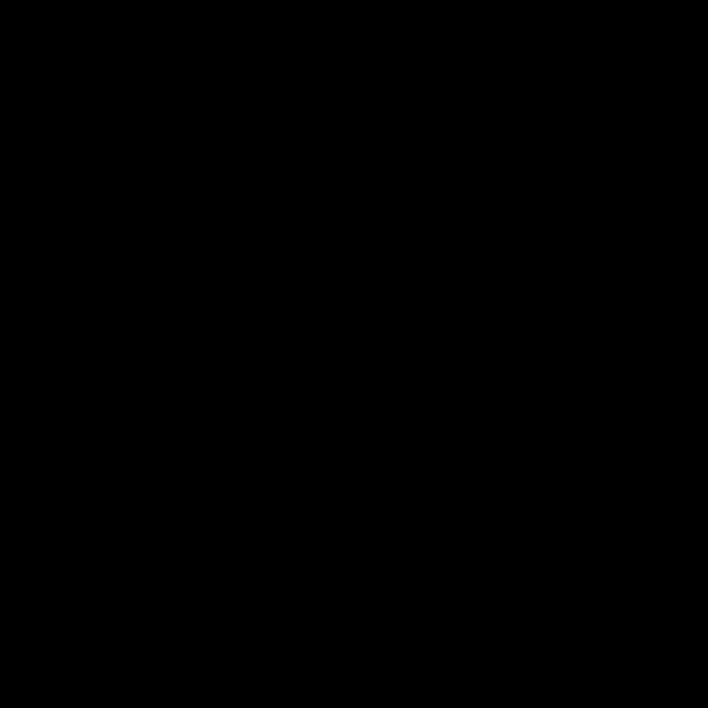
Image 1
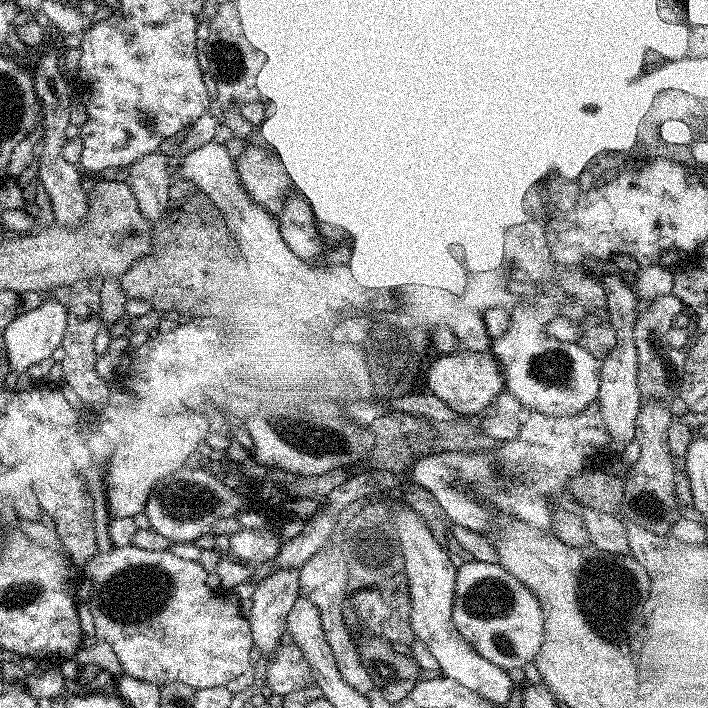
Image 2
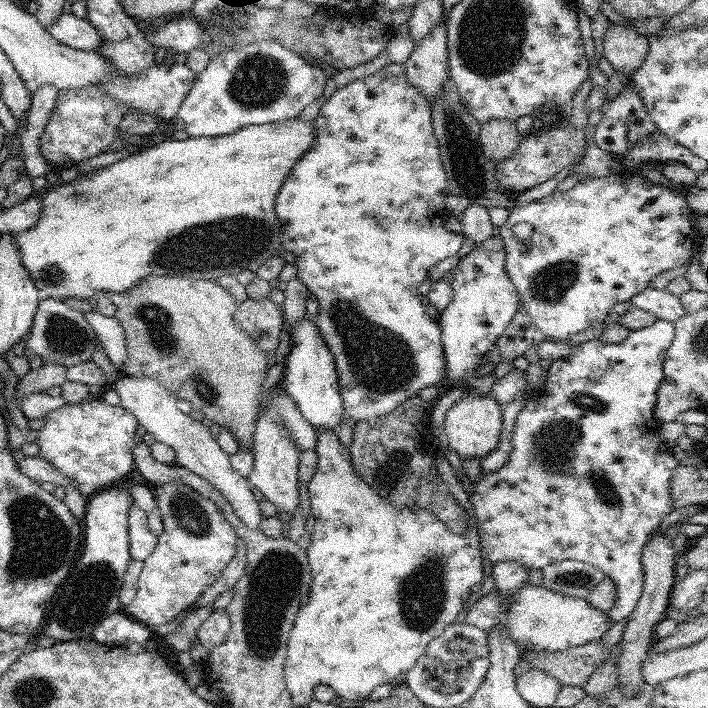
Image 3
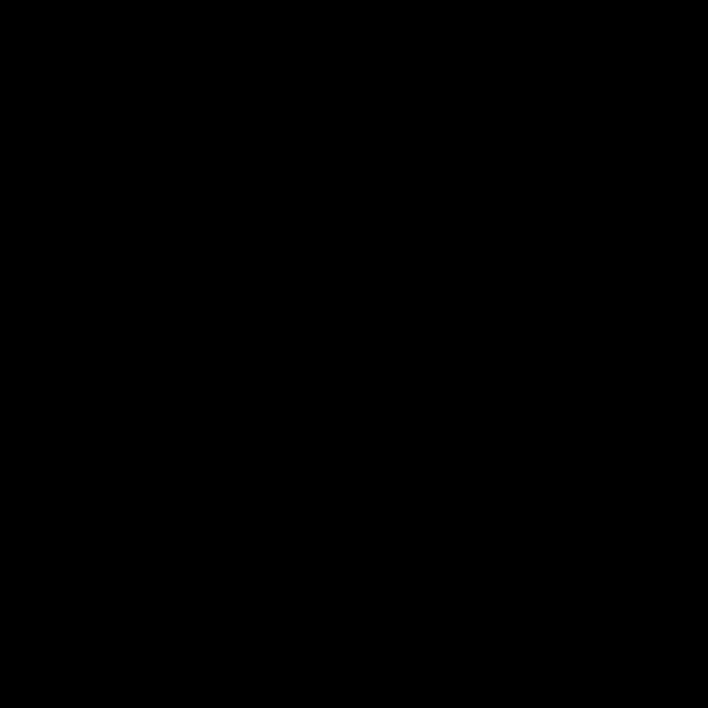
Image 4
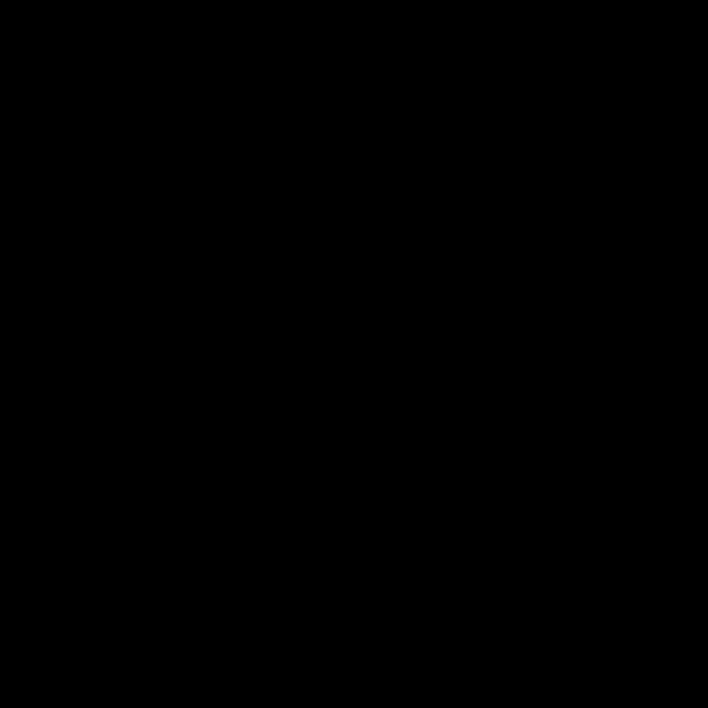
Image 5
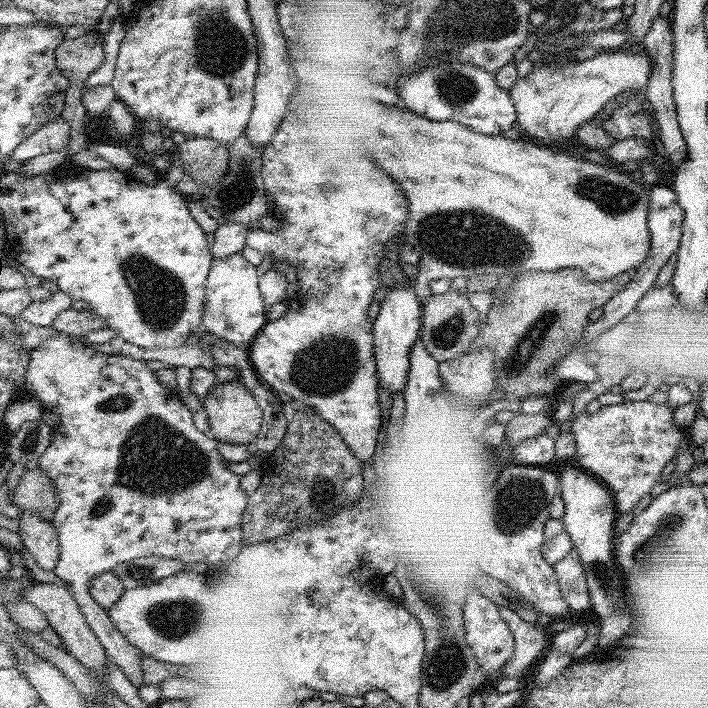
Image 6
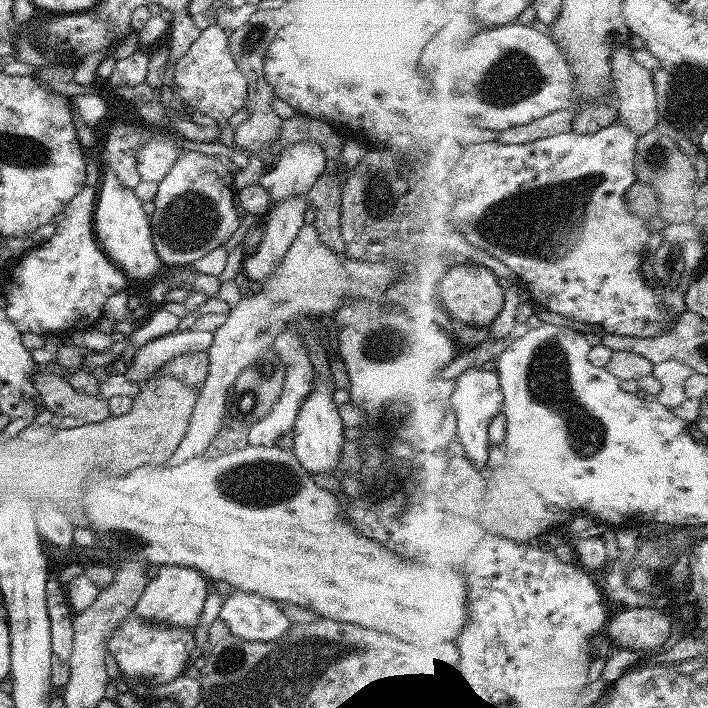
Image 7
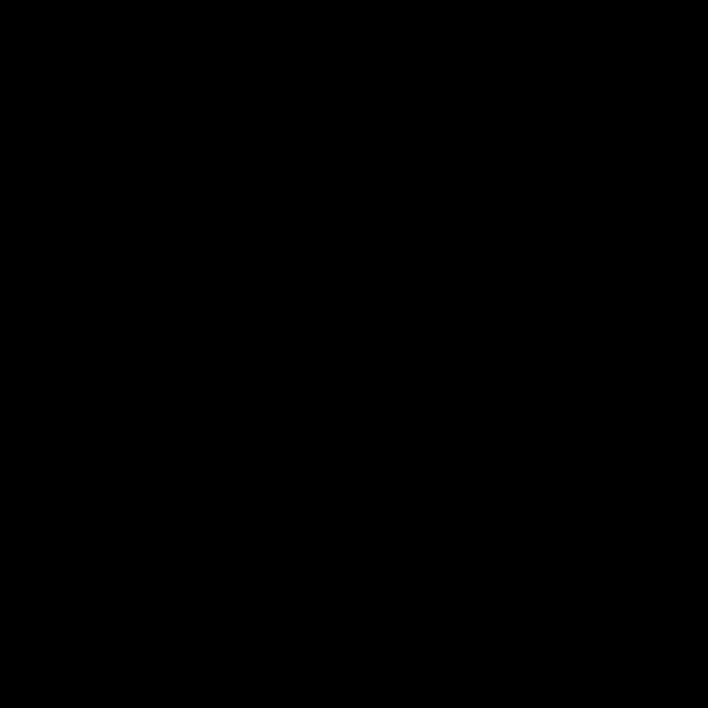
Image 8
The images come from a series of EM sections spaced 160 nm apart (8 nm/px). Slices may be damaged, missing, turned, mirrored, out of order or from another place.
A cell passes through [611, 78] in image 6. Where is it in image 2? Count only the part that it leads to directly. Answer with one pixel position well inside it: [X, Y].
[275, 275]

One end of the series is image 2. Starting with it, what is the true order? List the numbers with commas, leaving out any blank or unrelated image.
2, 7, 6, 3

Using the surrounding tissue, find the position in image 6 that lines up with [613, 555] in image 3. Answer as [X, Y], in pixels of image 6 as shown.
[94, 555]

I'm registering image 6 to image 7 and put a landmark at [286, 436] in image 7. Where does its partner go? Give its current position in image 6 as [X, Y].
[425, 283]

